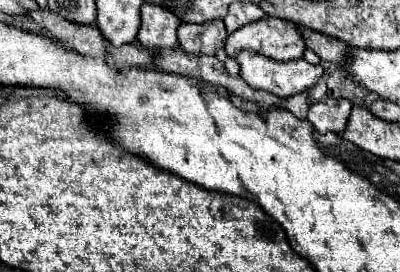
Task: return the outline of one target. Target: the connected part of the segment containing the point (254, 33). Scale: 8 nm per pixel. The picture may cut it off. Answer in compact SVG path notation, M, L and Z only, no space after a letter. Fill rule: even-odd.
M265 16L259 22L251 22L229 34L225 50L231 58L235 58L239 50L255 50L267 58L287 62L303 58L307 46L297 24L283 18Z

